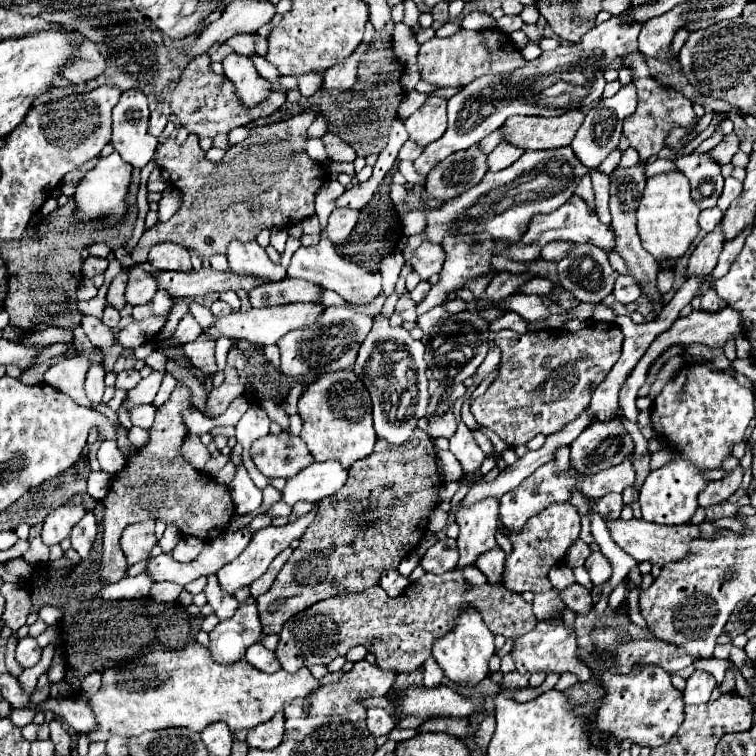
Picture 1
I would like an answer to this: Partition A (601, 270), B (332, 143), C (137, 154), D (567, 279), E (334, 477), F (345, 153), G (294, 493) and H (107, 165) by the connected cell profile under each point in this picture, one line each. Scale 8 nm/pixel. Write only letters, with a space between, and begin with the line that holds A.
A D
B F
C
E G
H

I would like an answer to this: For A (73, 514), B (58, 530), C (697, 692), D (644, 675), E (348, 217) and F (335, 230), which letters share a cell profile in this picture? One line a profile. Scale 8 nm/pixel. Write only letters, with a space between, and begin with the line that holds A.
A B
C
D
E F

